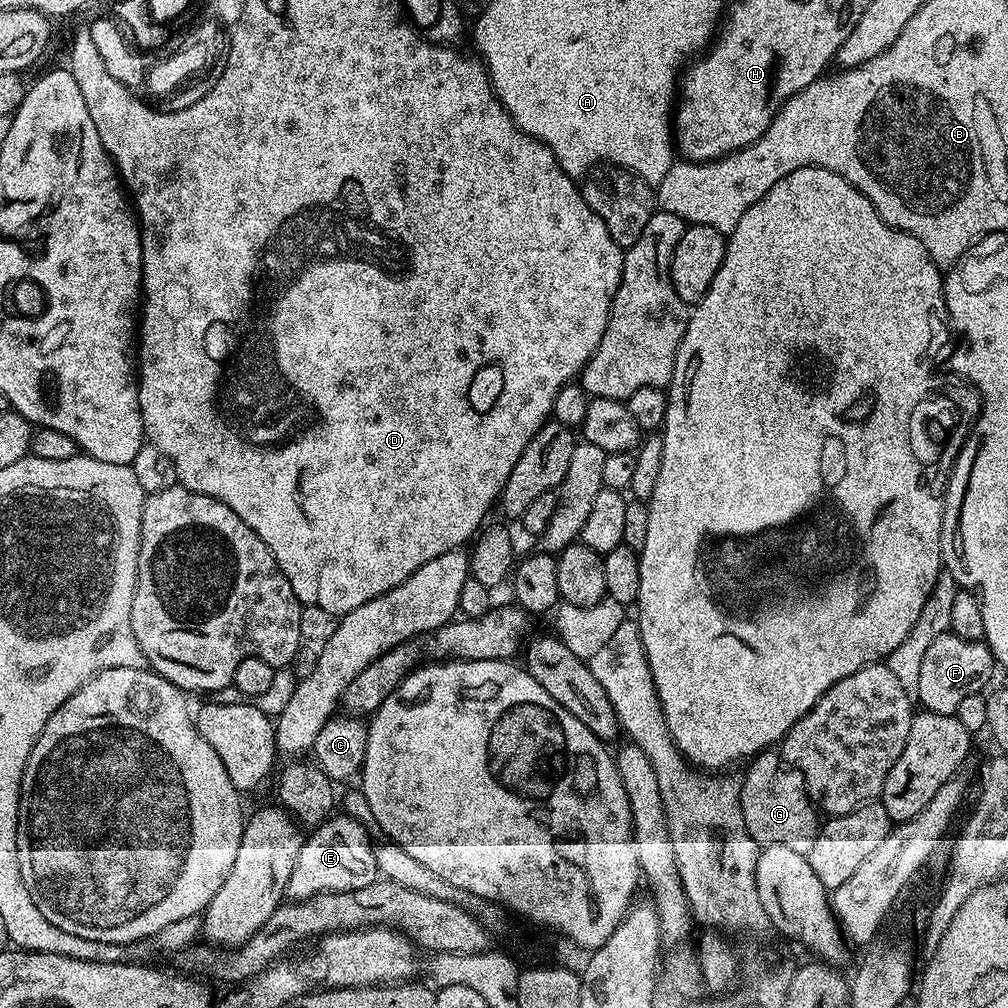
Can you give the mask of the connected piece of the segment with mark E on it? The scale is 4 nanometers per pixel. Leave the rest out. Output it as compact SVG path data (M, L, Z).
M333 815L311 829L309 836L312 837L301 843L294 870L290 873L287 895L293 901L309 900L323 892L353 892L376 883L374 840L354 817Z

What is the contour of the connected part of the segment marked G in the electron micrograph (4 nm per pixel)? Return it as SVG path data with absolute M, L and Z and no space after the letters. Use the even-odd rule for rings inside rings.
M765 750L751 757L748 773L742 776L740 805L744 829L760 846L786 846L789 850L807 853L814 846L818 831L817 809L814 807L804 779L787 767L776 750Z

